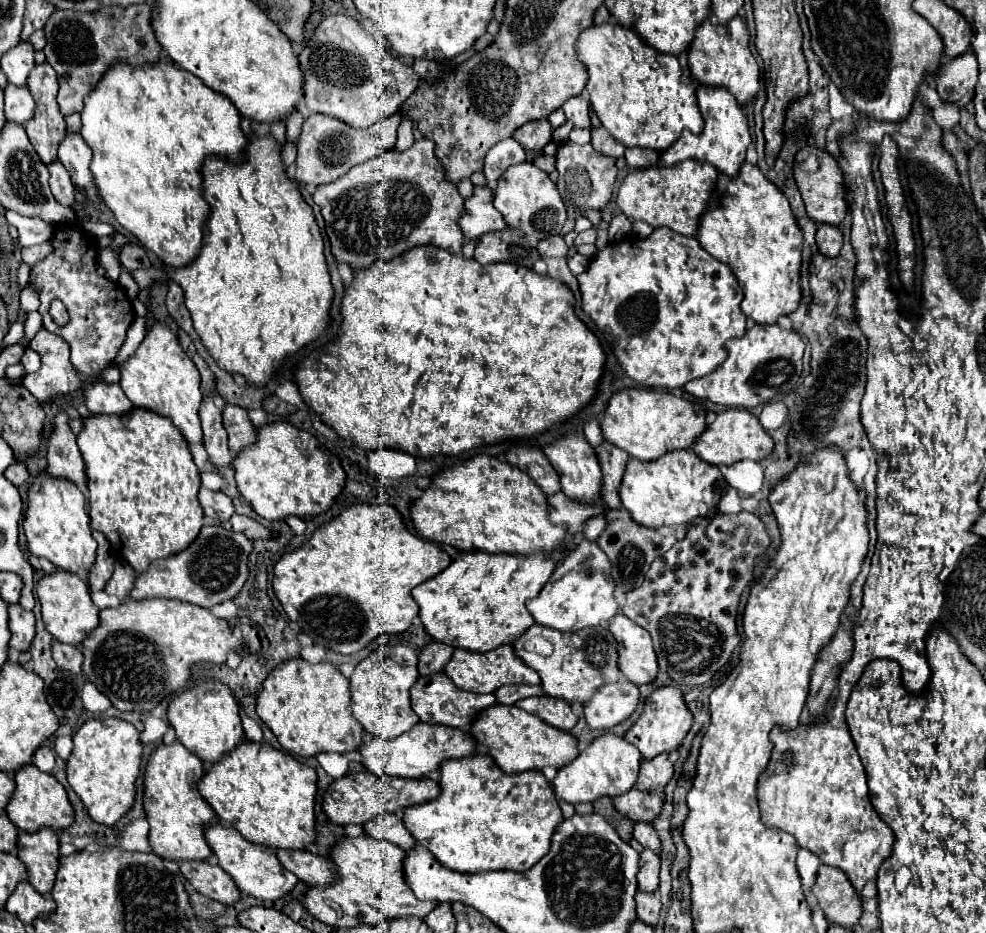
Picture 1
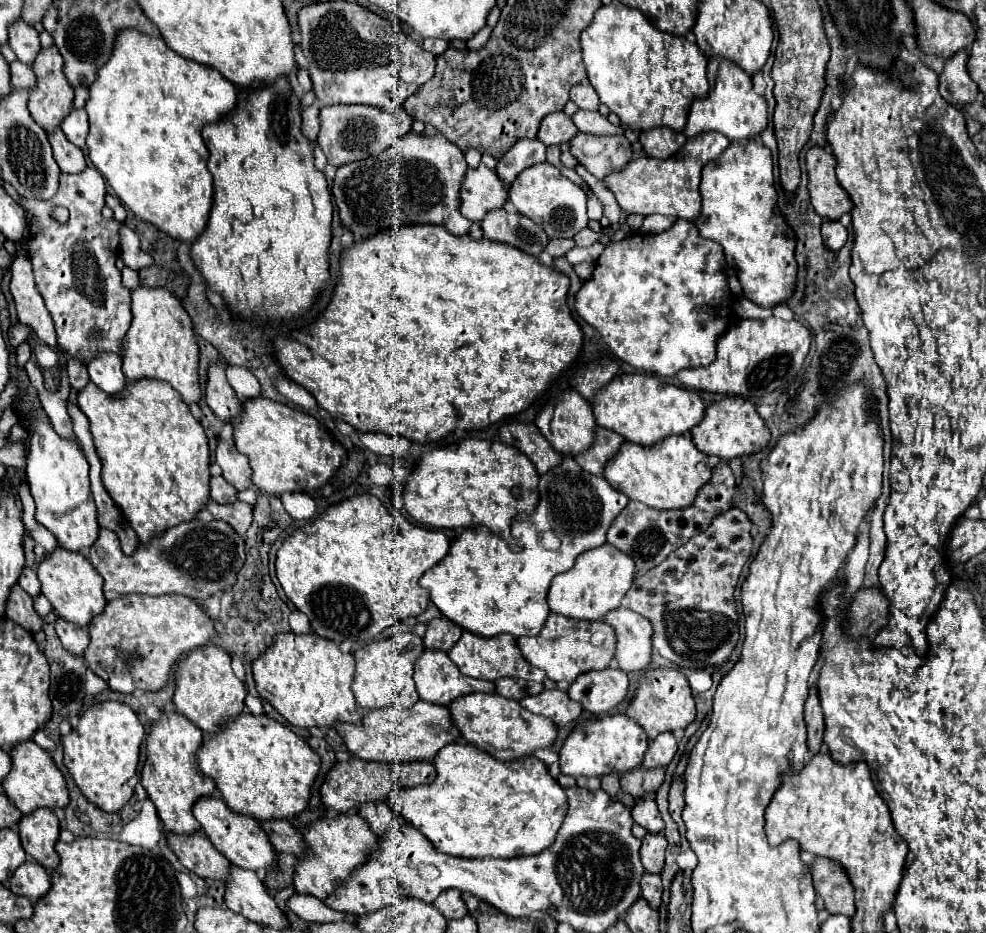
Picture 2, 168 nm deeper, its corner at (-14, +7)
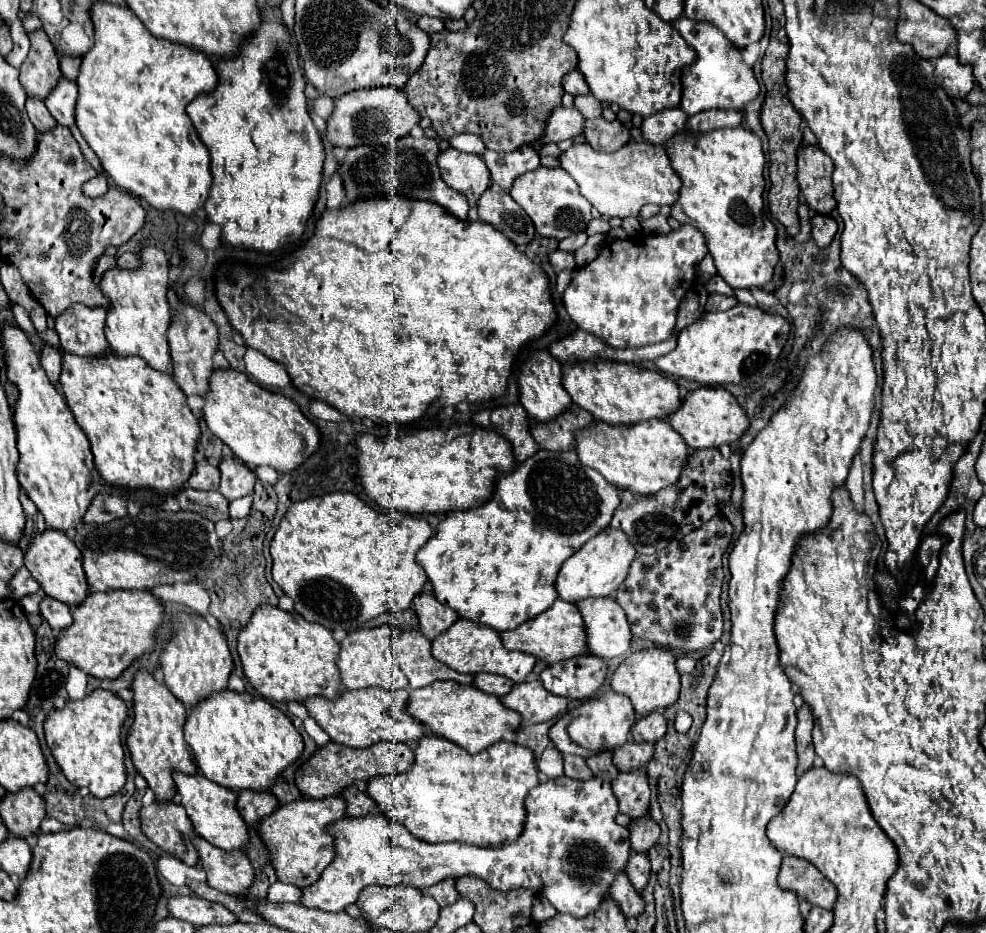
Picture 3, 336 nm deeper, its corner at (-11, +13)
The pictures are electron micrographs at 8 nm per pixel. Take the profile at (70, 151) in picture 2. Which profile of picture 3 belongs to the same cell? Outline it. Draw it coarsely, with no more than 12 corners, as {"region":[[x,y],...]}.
{"region":[[26,99],[28,117],[38,133],[56,127],[44,101]]}

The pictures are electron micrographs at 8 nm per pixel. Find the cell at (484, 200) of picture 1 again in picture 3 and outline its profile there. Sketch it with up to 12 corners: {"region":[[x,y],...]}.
{"region":[[446,149],[438,155],[444,183],[476,207],[490,187],[480,155]]}

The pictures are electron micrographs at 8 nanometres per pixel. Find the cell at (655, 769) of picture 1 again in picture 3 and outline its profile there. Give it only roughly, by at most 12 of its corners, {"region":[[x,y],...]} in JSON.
{"region":[[660,711],[636,719],[634,741],[654,743],[666,733]]}

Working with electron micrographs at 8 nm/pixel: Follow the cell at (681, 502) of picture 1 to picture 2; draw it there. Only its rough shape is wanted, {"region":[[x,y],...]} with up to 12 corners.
{"region":[[685,435],[623,443],[607,481],[659,511],[687,509],[711,479]]}

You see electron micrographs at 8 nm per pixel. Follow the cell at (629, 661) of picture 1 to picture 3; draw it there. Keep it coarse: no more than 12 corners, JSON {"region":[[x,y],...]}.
{"region":[[612,597],[574,603],[586,649],[610,659],[630,649],[624,609]]}

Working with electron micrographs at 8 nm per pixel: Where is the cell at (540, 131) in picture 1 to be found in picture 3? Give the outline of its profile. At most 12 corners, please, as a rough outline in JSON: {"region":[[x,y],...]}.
{"region":[[576,107],[552,111],[544,143],[582,135],[584,117]]}

